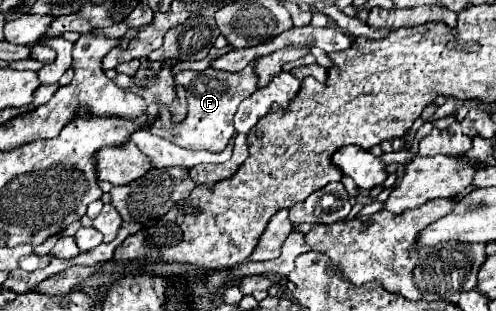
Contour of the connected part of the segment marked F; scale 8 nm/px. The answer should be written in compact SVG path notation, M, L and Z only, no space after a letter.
M212 67L202 73L180 71L176 73L176 83L186 87L188 93L188 115L184 123L172 127L168 111L164 111L164 115L160 115L160 119L150 127L150 131L184 149L206 149L212 153L220 153L236 133L236 129L232 127L232 119L238 105L256 91L256 75L252 73L252 67L246 67L240 73L226 73Z

